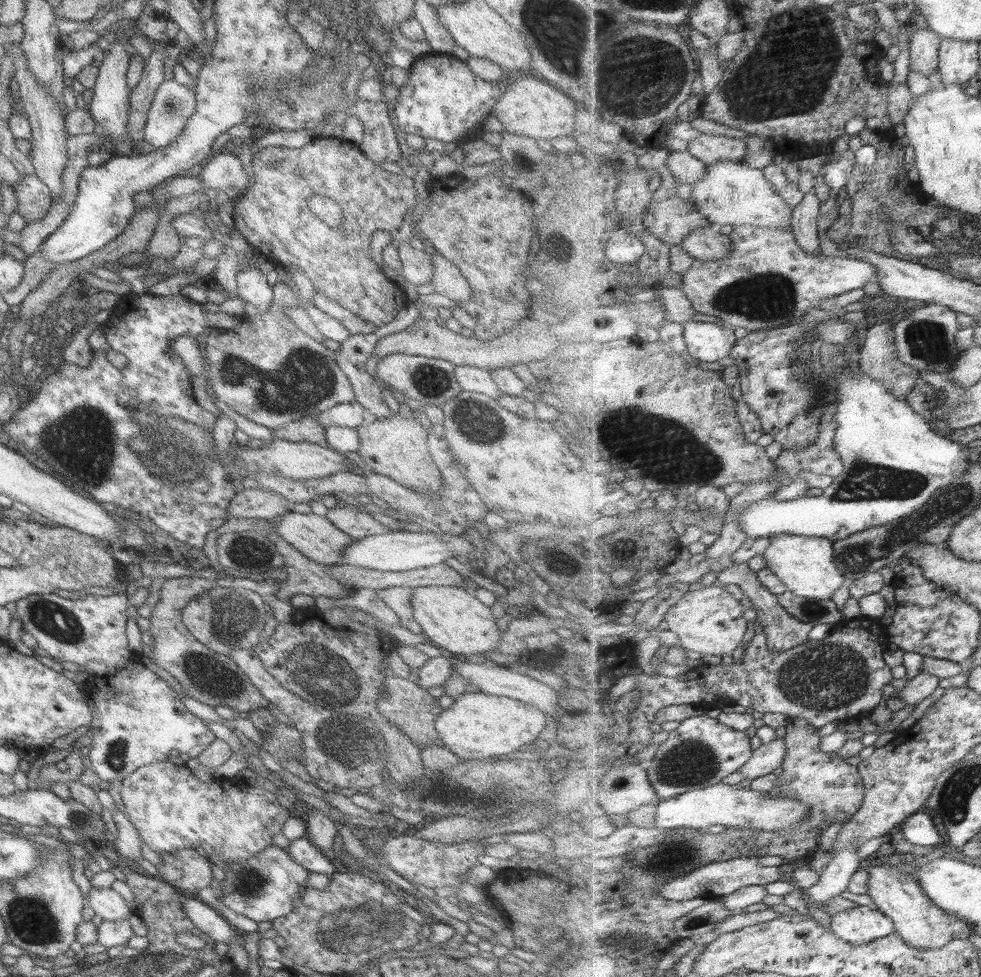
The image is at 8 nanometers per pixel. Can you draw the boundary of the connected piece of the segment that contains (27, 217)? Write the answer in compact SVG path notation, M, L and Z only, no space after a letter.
M20 174L20 180L11 189L17 199L17 212L27 223L43 218L52 205L49 189L34 174Z

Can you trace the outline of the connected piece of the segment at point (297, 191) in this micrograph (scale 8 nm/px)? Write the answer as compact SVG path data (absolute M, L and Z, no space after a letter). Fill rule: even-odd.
M314 137L309 143L300 146L299 148L287 148L284 146L267 146L261 149L254 149L251 161L251 170L253 171L253 181L248 188L240 195L237 200L234 200L234 207L232 210L234 229L243 236L246 242L253 248L259 257L270 259L276 264L282 264L282 266L292 266L297 270L301 270L301 273L309 280L315 293L322 294L325 298L331 298L333 302L337 303L341 308L348 310L351 314L361 319L367 324L372 324L374 327L383 326L383 324L389 323L401 309L405 308L409 304L408 299L405 298L406 294L395 282L385 278L382 270L377 269L377 266L370 257L370 238L375 231L381 232L396 232L396 229L401 224L401 219L405 216L406 212L409 212L416 206L415 203L415 188L413 187L413 181L409 177L405 177L403 174L392 174L381 169L378 165L375 165L367 160L360 151L358 145L336 137ZM312 196L327 196L329 200L332 200L335 204L339 205L341 209L340 223L331 228L325 221L322 221L318 216L315 216L311 209L308 207L307 200Z

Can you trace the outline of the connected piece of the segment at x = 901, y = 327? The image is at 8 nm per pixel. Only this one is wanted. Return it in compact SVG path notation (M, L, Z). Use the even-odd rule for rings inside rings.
M926 305L924 308L912 311L906 318L897 322L894 328L897 356L903 363L919 371L932 370L949 378L951 368L965 352L957 350L955 346L955 334L958 330L957 312L944 305Z

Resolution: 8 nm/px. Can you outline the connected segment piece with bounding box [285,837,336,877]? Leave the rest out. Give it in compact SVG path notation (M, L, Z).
M305 837L289 842L285 852L287 852L291 860L305 867L309 873L329 877L336 872L331 862Z

